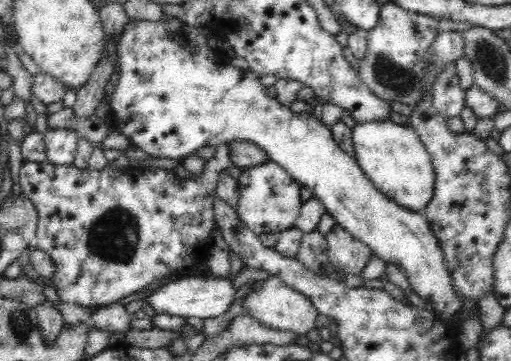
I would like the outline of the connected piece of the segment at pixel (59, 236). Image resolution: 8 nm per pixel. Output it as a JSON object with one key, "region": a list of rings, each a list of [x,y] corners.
{"region":[[[228,144],[217,145],[214,150],[213,158],[203,165],[202,171],[196,178],[181,178],[174,171],[169,171],[163,168],[155,167],[139,167],[132,165],[123,170],[116,170],[116,168],[107,167],[101,171],[92,170],[89,167],[83,170],[76,168],[76,166],[54,166],[48,160],[44,163],[32,163],[31,161],[24,161],[21,165],[20,182],[22,194],[30,203],[34,204],[36,210],[36,231],[34,237],[36,246],[42,251],[48,252],[56,266],[56,275],[52,277],[52,283],[62,302],[72,303],[82,308],[88,307],[102,307],[116,304],[121,299],[124,299],[134,293],[140,292],[145,287],[149,287],[155,281],[164,280],[171,275],[188,276],[190,271],[202,267],[208,259],[208,252],[213,247],[212,231],[216,227],[214,202],[217,197],[217,187],[219,177],[222,172],[226,172],[230,165],[228,160]]]}

